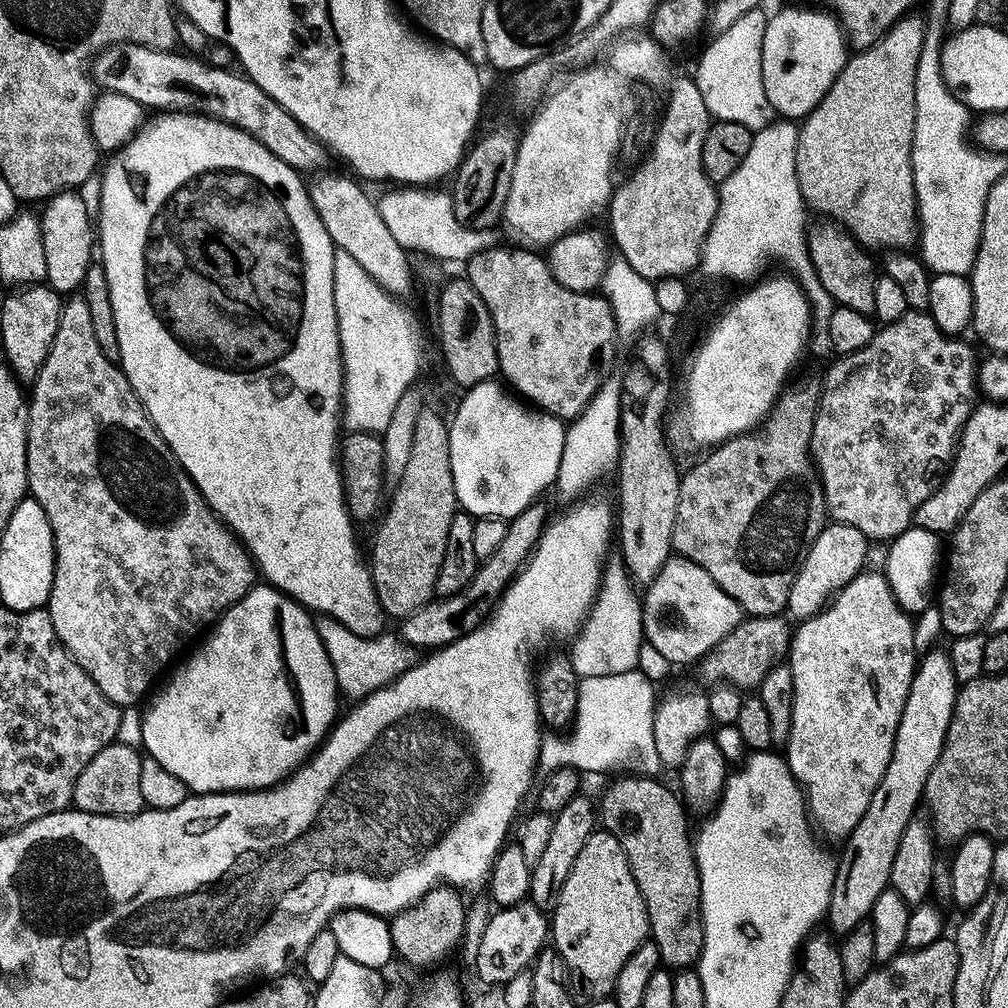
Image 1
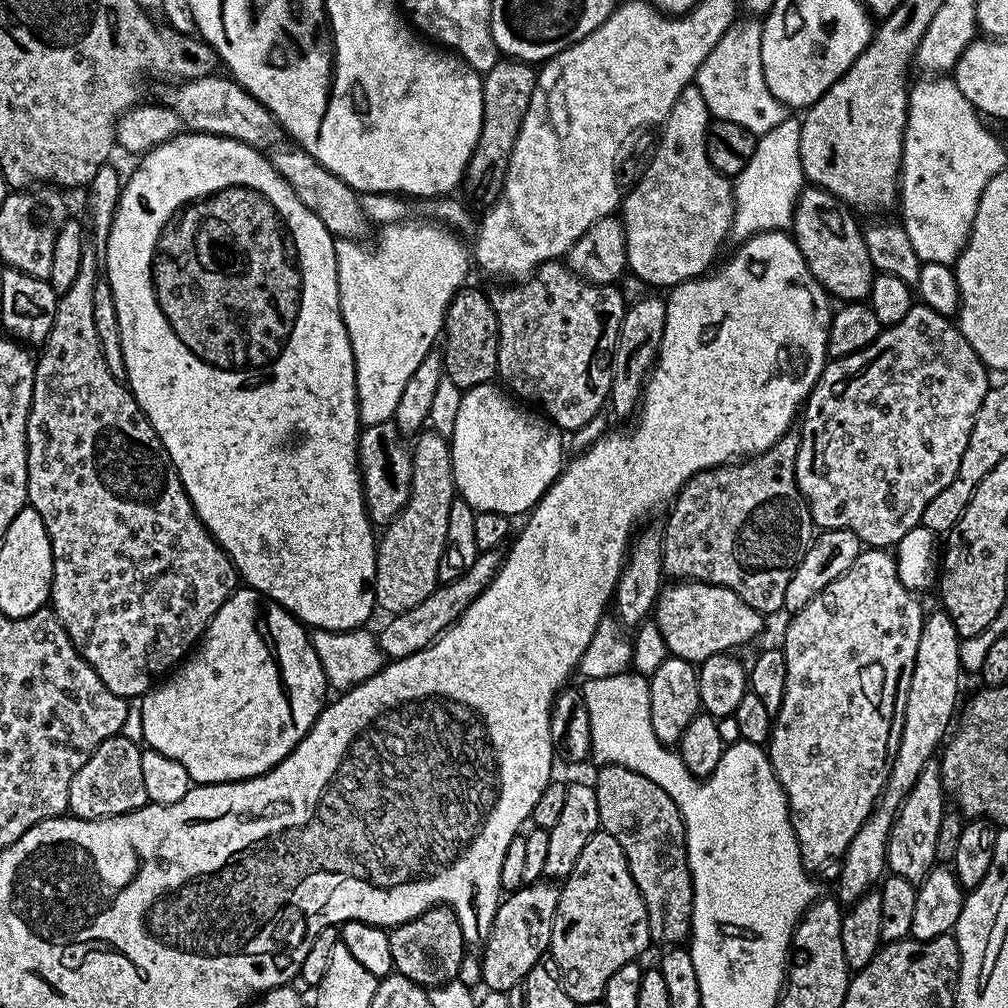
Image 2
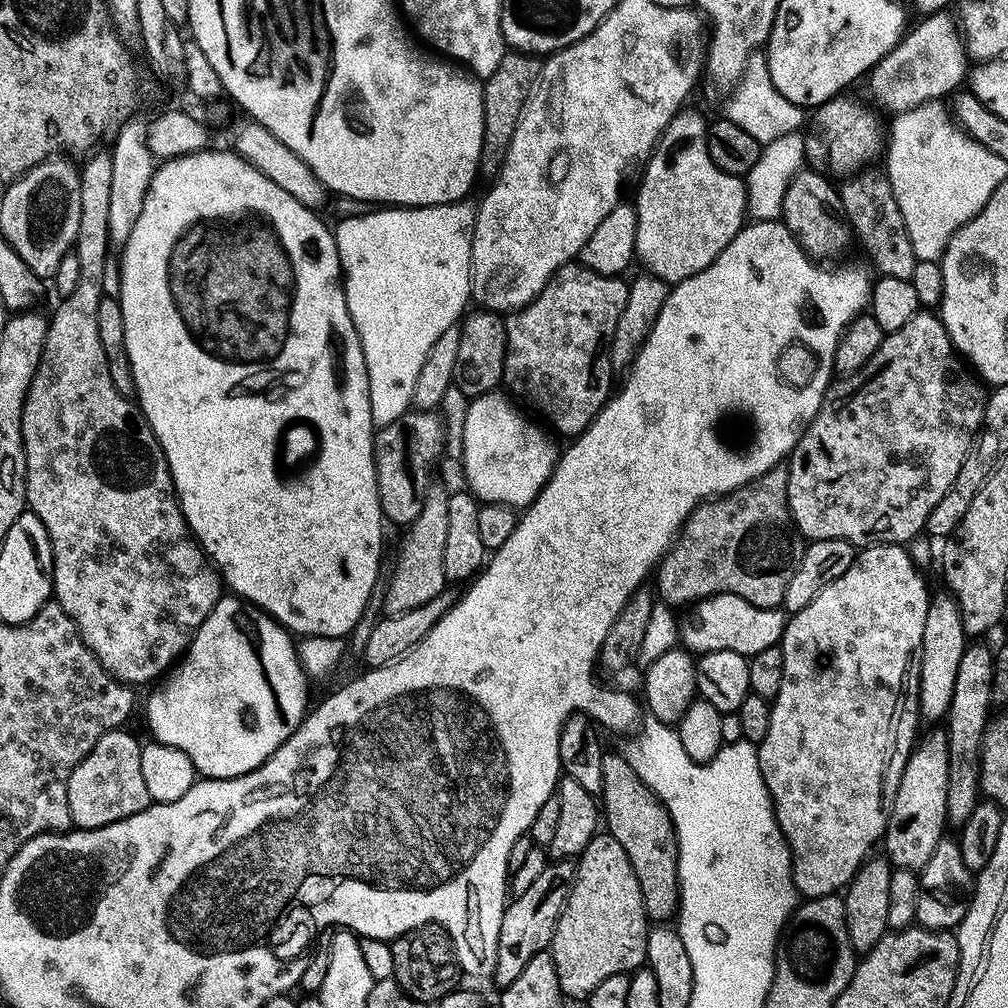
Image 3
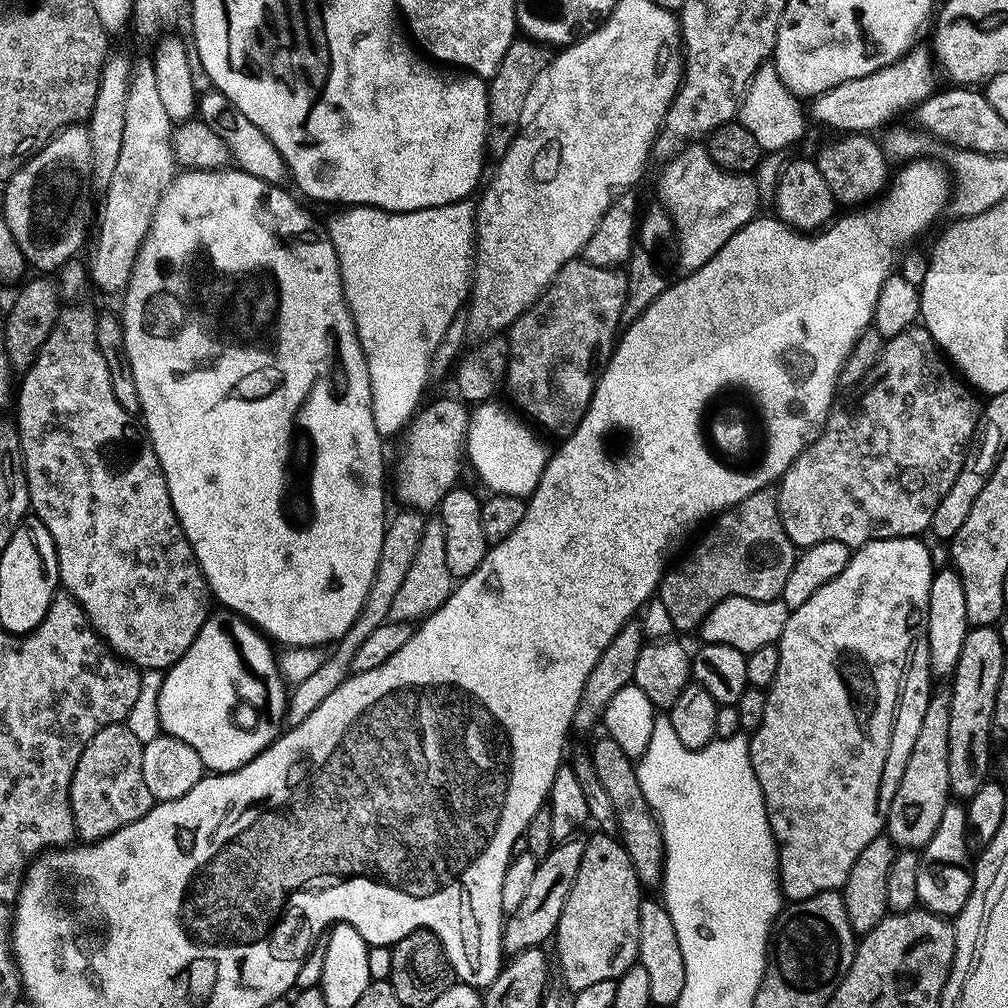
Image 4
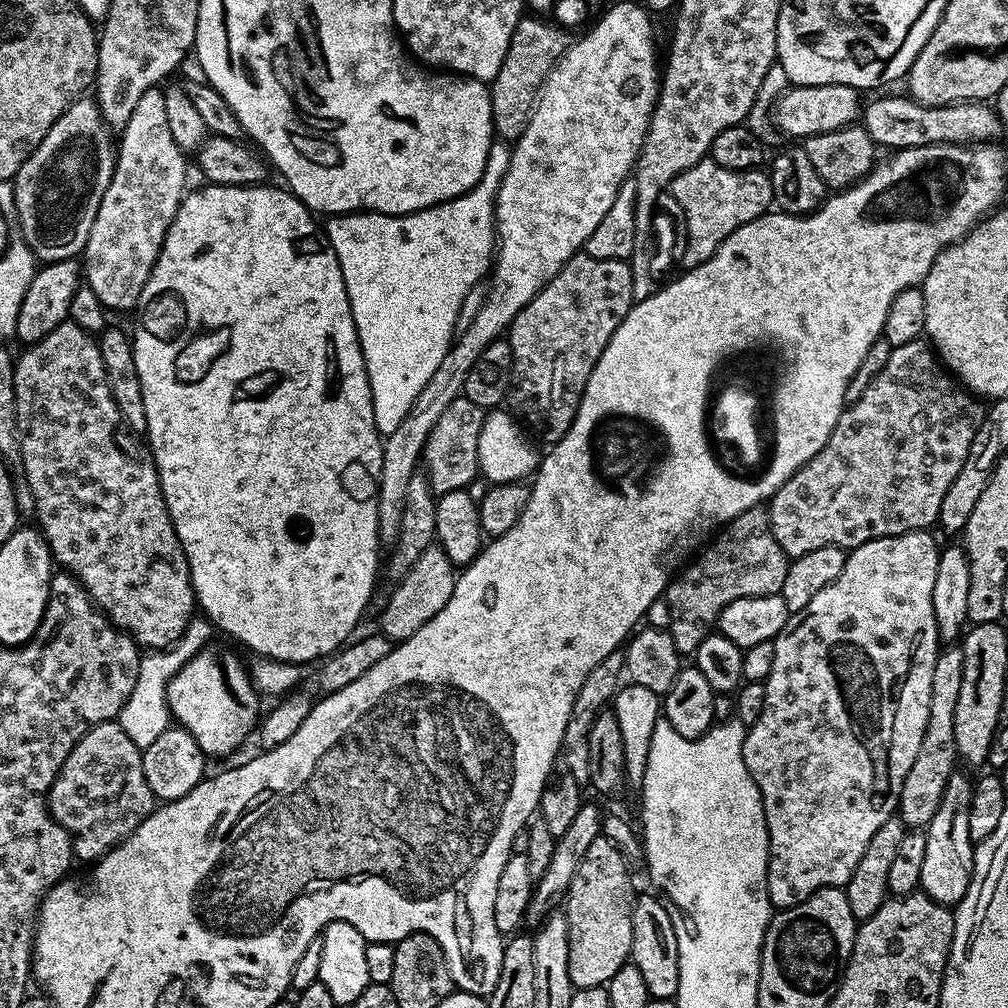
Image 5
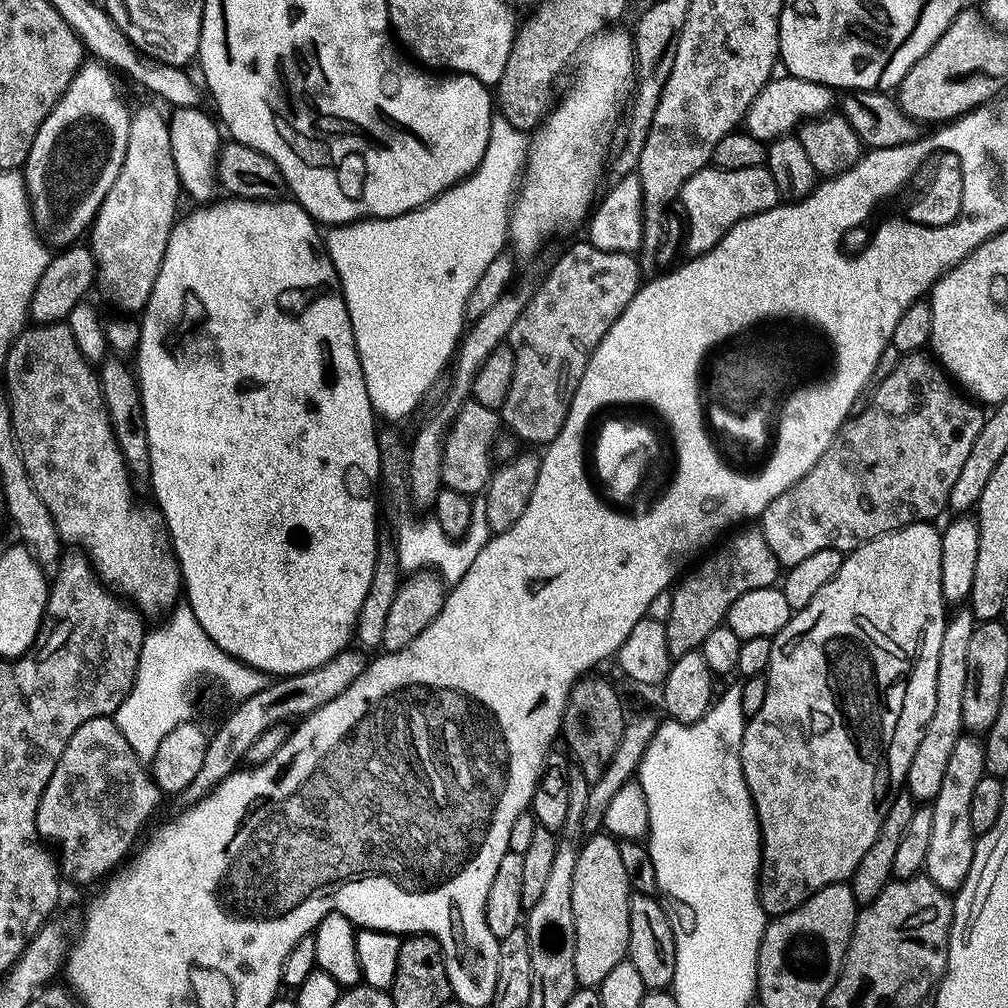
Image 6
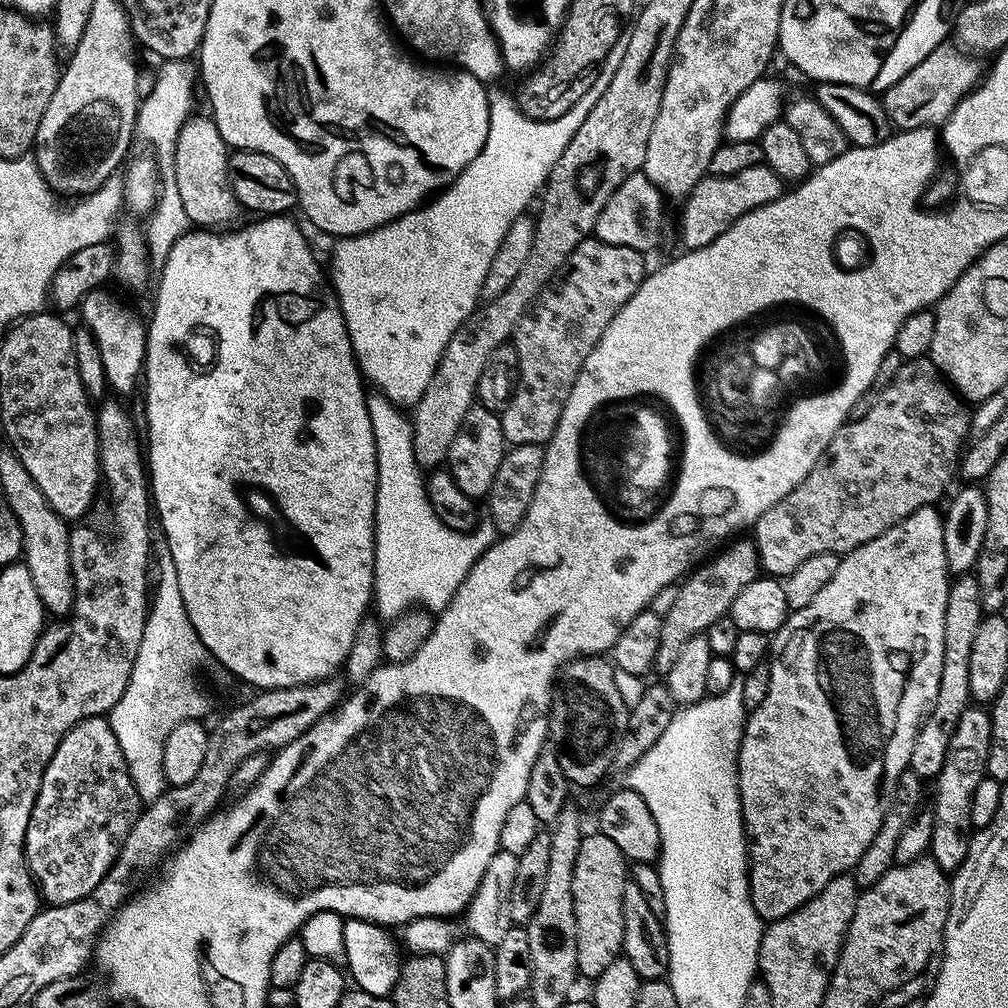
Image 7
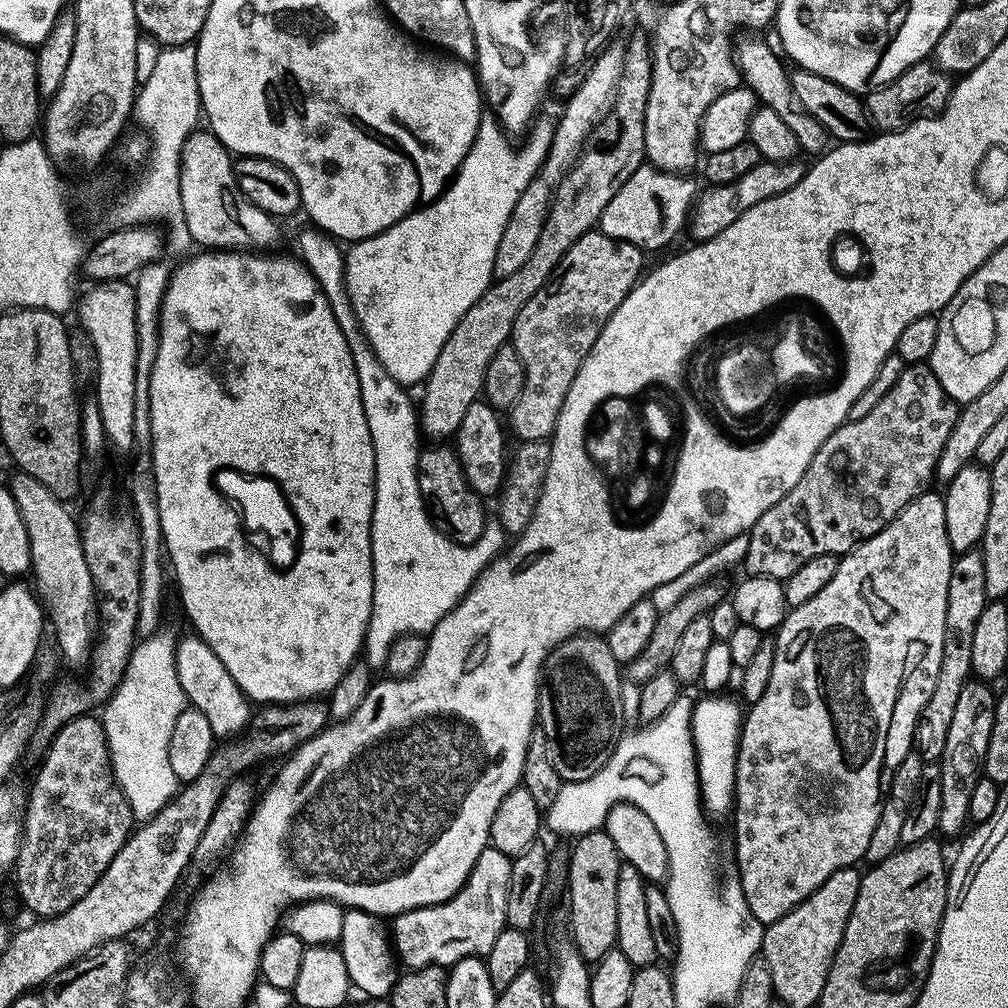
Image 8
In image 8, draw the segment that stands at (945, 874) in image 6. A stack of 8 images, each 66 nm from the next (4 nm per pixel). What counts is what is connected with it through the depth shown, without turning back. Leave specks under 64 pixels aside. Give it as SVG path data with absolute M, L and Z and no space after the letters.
M970 678L958 693L950 731L946 734L946 746L942 746L938 761L942 782L942 814L938 814L938 832L941 837L959 837L965 831L964 824L969 823L970 793L982 779L986 750L990 750L990 730L994 730L997 693L992 692L992 687L991 683L979 678Z

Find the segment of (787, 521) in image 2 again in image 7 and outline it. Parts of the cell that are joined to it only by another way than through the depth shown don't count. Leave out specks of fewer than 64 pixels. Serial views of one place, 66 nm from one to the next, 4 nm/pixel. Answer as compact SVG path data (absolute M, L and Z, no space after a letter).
M733 539L727 547L717 551L711 557L713 560L709 564L702 565L696 573L693 571L676 588L674 606L670 606L670 610L662 614L662 638L658 646L655 666L657 673L668 673L670 666L674 666L674 661L678 659L680 647L690 638L705 635L707 629L718 618L729 615L734 598L738 598L738 594L742 594L742 590L746 590L746 586L750 586L750 582L754 582L761 575L760 555L755 543L751 539L740 539Z

